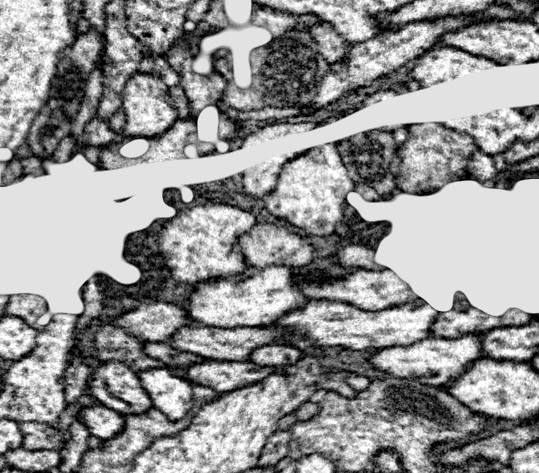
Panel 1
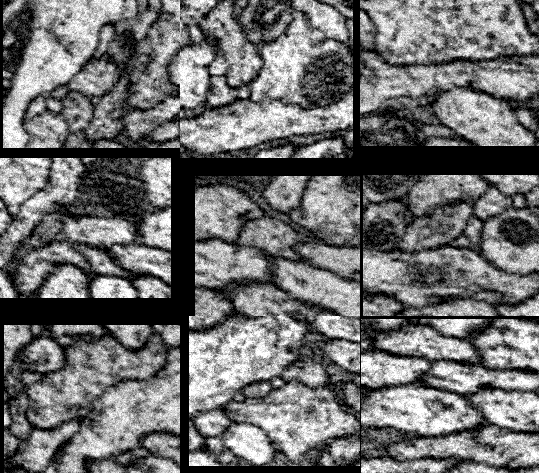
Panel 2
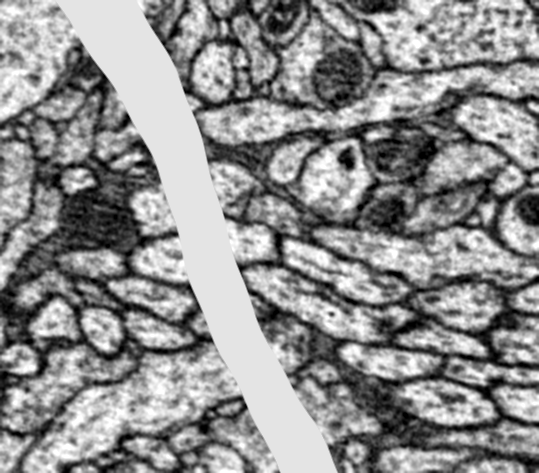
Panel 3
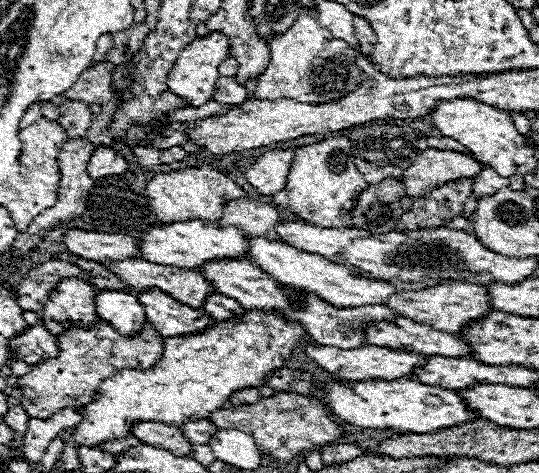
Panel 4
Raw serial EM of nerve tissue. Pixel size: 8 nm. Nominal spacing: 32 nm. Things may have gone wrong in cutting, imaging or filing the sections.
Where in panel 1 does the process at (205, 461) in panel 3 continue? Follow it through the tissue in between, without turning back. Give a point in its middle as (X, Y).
(313, 470)

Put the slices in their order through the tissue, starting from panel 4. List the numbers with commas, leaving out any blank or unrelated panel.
4, 2, 3, 1

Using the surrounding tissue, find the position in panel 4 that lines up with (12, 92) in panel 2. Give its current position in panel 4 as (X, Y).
(9, 102)

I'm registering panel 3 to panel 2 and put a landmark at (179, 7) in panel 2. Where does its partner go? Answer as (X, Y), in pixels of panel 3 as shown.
(201, 6)

